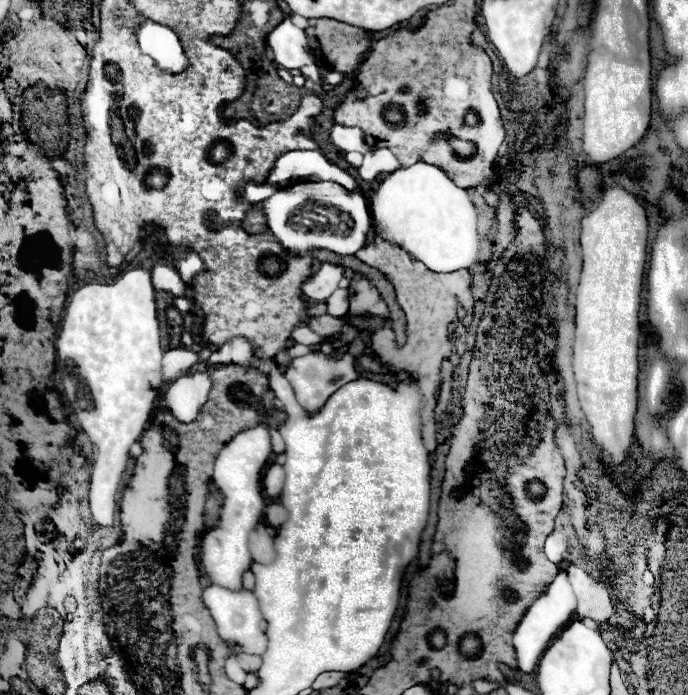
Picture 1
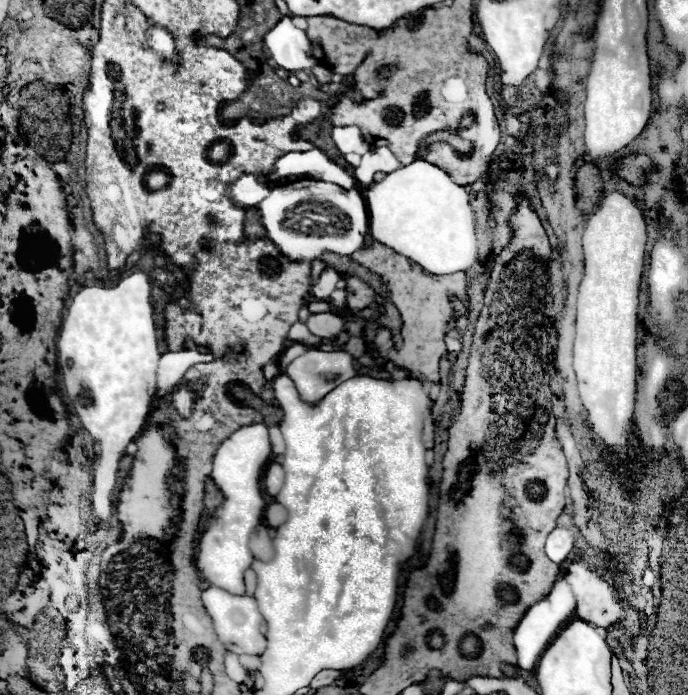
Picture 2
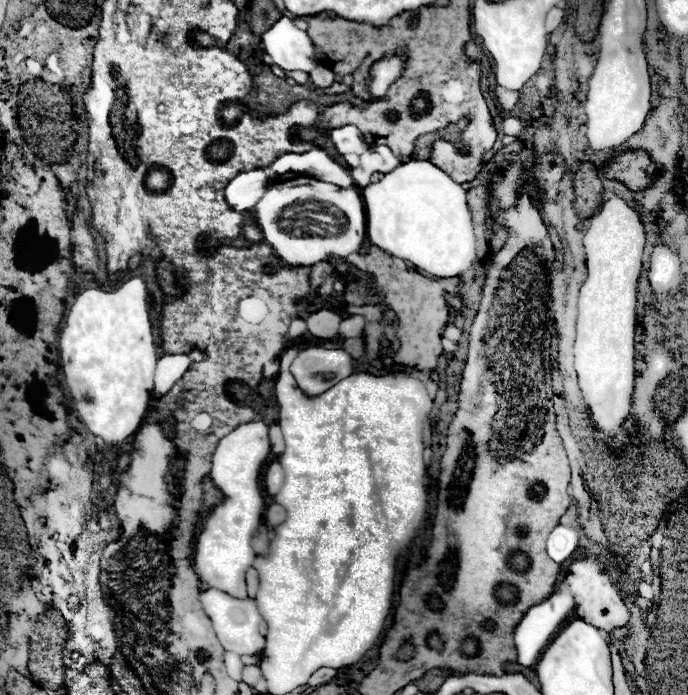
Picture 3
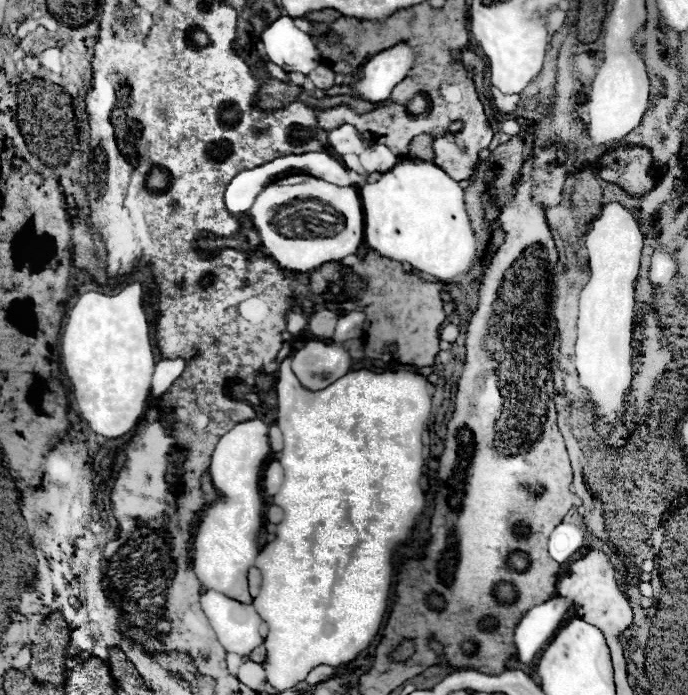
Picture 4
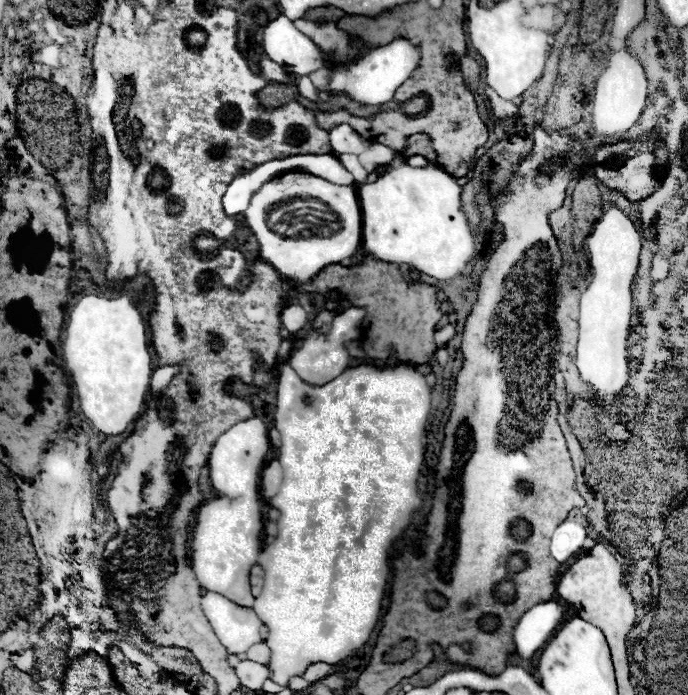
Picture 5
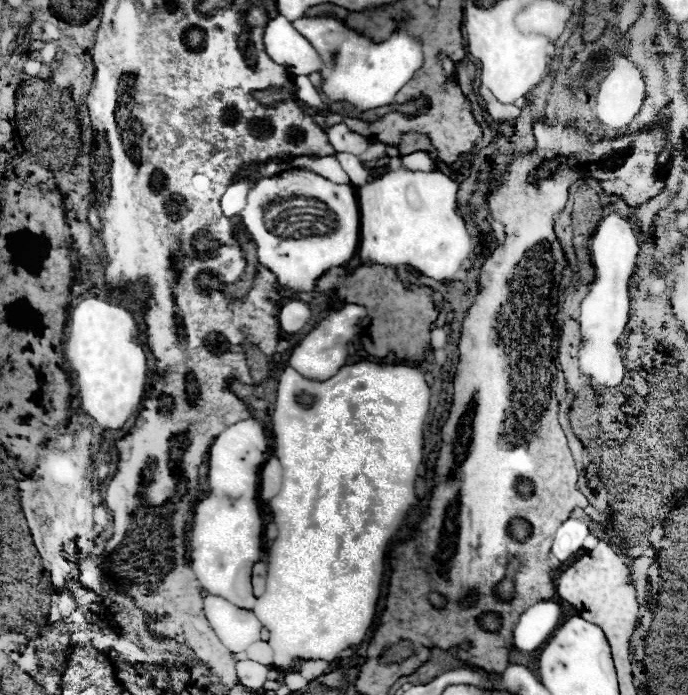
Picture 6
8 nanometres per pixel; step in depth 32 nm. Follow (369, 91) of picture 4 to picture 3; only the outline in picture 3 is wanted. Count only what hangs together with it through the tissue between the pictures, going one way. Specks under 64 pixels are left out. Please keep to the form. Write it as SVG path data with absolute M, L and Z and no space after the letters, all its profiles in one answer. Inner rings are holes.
M392 58L392 60L382 60L378 64L372 66L372 98L384 98L388 92L388 86L400 76L400 72L404 70L404 64L400 58Z

